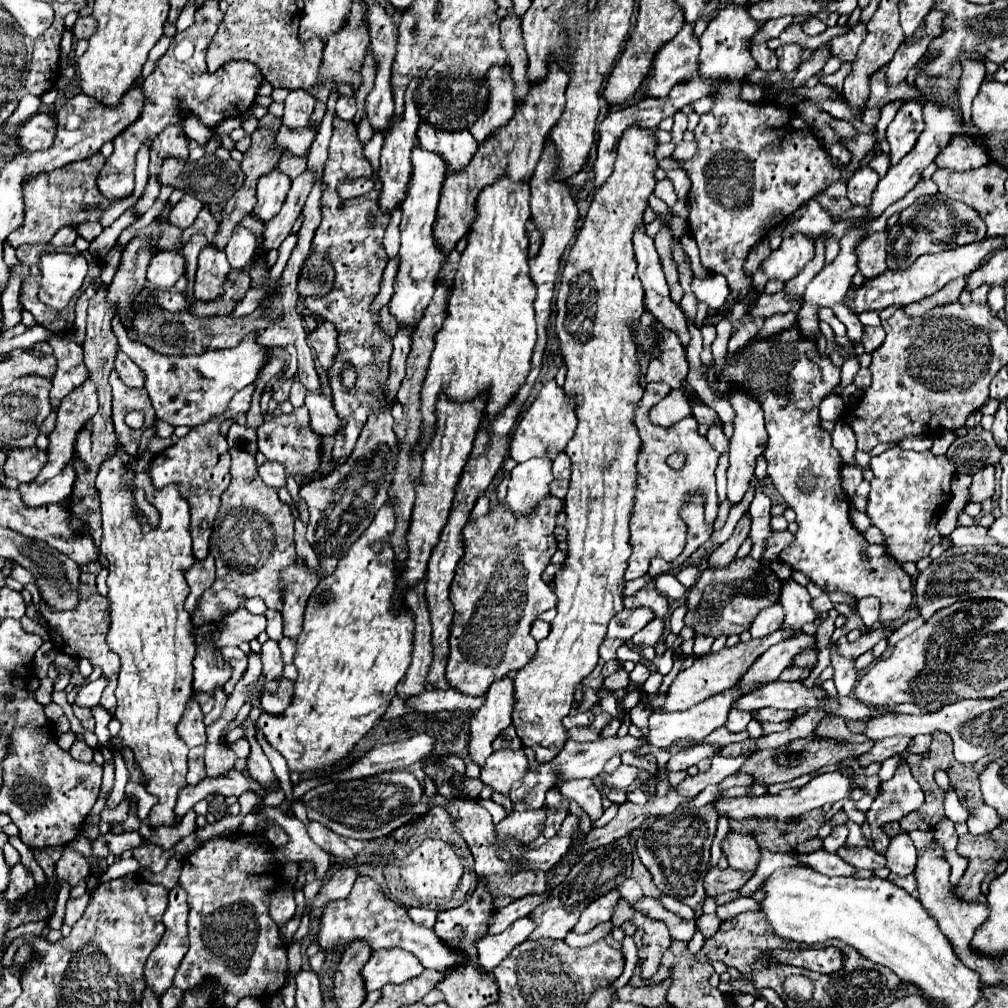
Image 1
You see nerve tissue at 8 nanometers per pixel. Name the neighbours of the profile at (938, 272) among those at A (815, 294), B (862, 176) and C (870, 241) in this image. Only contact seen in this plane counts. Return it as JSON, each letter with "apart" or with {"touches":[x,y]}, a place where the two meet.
{"A":{"touches":[849,308]},"B":"apart","C":{"touches":[876,275]}}

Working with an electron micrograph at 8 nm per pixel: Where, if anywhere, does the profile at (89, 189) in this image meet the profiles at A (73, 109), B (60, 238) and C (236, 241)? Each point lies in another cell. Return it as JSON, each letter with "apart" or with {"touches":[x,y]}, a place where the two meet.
{"A":{"touches":[75,161]},"B":{"touches":[60,228]},"C":"apart"}

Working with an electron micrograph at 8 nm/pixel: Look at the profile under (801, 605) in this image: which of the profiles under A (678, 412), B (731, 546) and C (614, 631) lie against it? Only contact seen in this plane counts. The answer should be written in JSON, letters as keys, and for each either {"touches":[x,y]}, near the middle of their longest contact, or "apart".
{"A":"apart","B":"apart","C":"apart"}

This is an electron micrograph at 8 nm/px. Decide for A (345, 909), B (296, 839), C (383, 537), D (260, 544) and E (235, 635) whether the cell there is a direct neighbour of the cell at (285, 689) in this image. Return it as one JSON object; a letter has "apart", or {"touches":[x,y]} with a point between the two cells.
{"A":"apart","B":"apart","C":{"touches":[285,708]},"D":"apart","E":"apart"}

